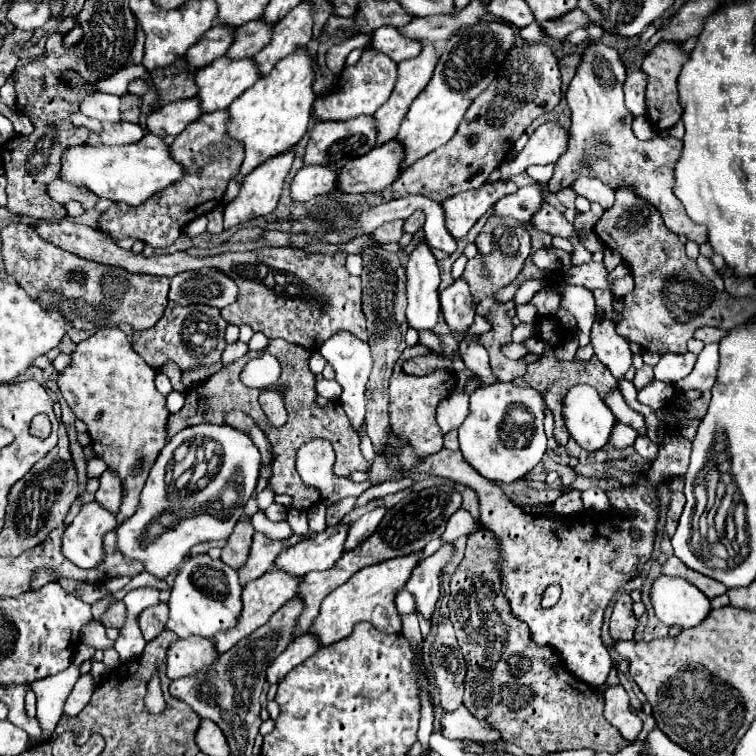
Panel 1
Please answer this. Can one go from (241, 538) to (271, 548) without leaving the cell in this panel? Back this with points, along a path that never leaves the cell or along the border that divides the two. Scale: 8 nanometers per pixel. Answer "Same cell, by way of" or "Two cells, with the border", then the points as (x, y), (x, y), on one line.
Two cells, with the border (236, 569), (240, 568), (240, 565), (243, 565), (244, 561), (247, 561), (248, 549), (251, 547), (254, 531)

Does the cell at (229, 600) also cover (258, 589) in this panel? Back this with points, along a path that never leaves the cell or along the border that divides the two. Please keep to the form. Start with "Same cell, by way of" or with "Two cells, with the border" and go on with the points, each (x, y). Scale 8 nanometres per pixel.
Two cells, with the border (212, 639), (217, 632), (235, 627), (240, 614), (240, 607), (242, 607), (240, 599), (243, 587)

